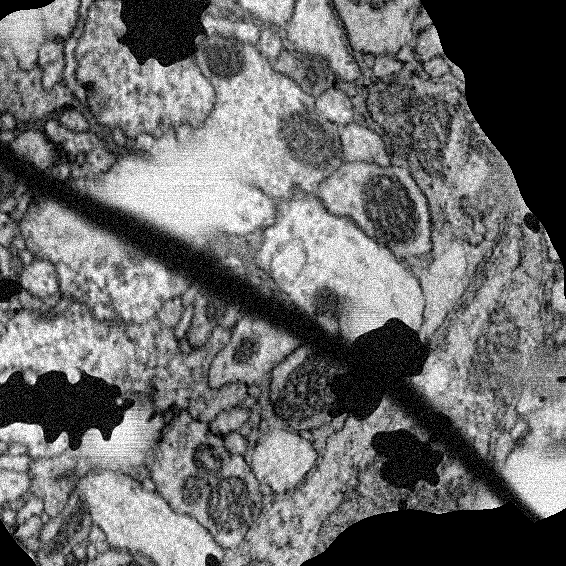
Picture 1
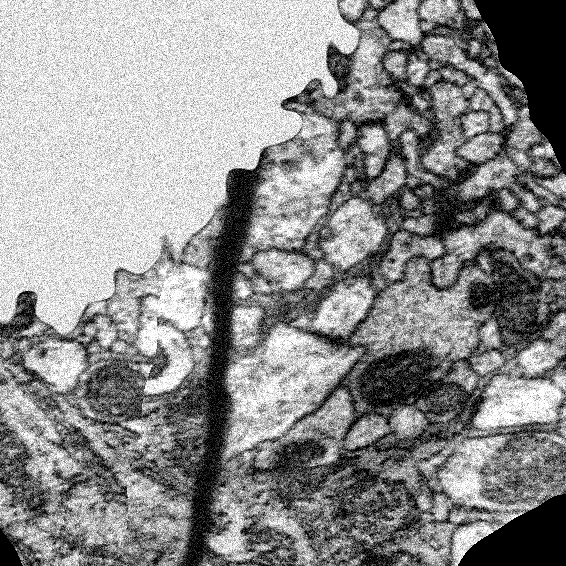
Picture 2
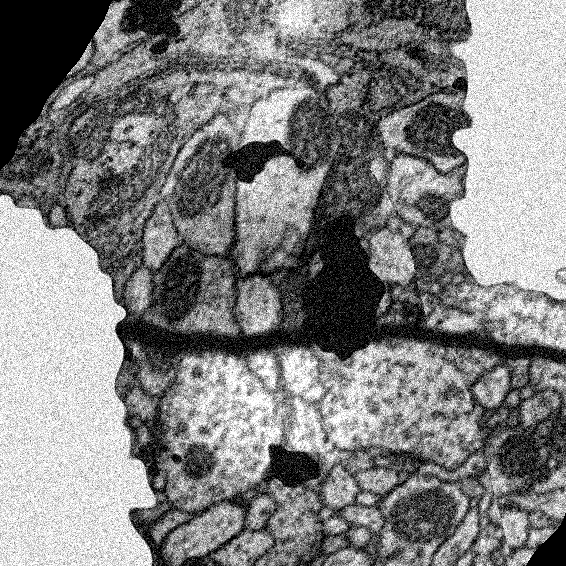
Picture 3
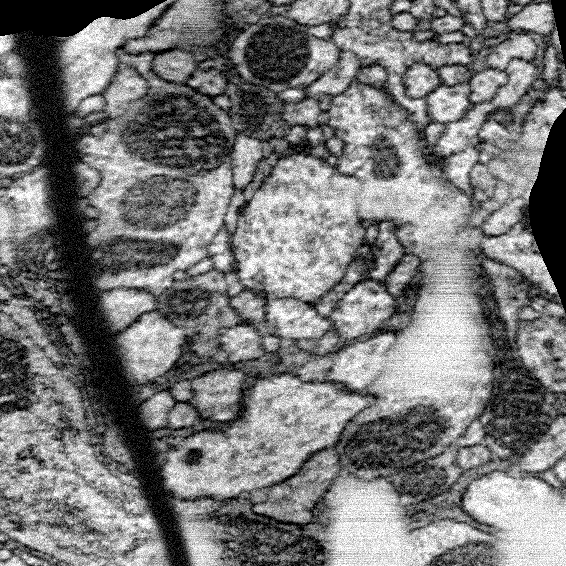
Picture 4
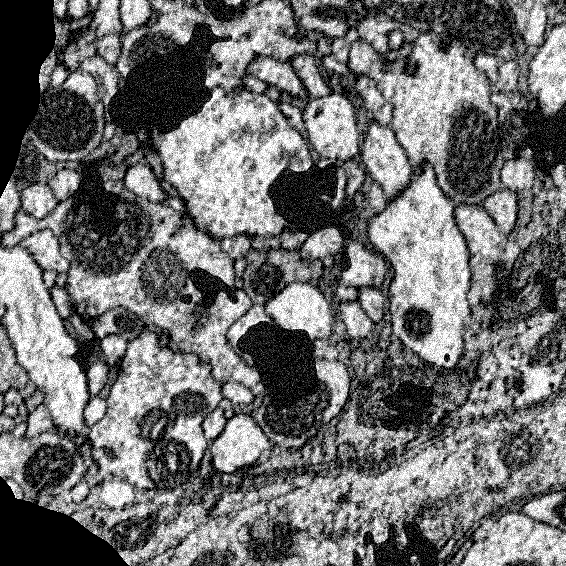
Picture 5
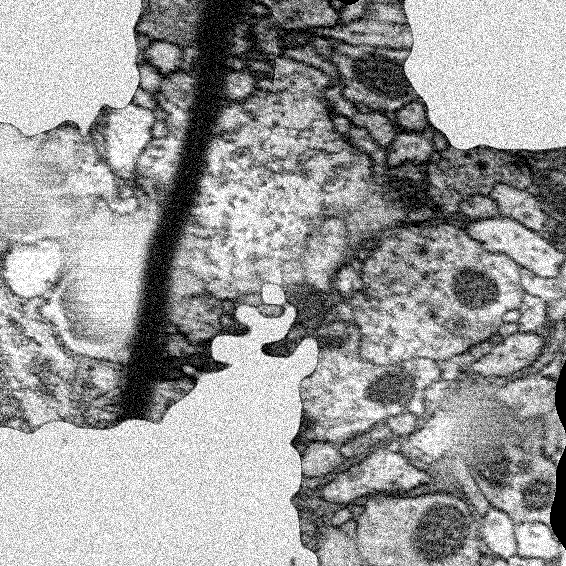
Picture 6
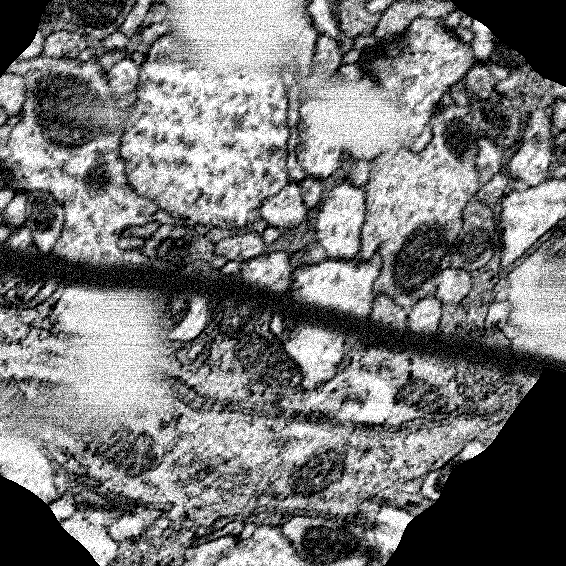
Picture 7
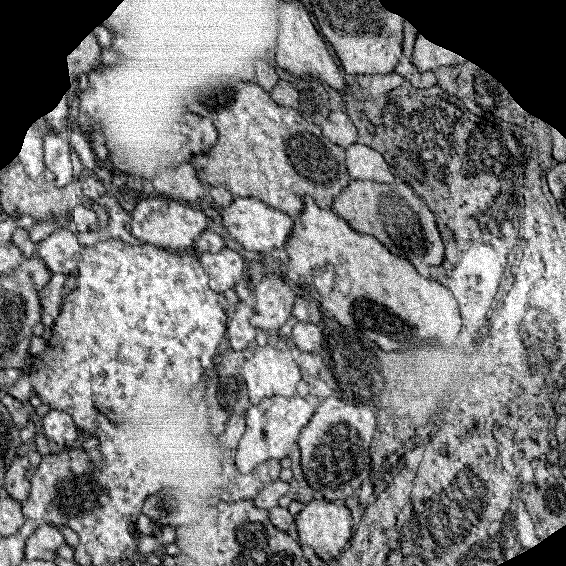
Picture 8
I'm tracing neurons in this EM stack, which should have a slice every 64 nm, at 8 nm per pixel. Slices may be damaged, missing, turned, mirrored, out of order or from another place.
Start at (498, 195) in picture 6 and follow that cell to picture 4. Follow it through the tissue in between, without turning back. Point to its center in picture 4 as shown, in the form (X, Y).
(513, 212)

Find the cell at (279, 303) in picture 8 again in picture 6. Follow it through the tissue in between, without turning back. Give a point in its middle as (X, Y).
(197, 317)

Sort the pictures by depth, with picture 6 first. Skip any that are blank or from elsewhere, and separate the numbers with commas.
6, 3, 1, 8, 7, 2, 5, 4

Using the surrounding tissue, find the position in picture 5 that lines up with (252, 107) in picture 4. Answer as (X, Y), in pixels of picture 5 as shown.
(108, 161)

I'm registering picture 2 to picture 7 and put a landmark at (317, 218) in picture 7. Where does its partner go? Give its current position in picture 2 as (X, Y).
(315, 297)

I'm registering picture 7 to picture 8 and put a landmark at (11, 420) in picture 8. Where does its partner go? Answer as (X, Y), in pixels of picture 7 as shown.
(116, 22)

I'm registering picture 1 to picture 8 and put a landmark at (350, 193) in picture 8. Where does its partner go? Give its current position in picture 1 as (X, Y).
(337, 170)

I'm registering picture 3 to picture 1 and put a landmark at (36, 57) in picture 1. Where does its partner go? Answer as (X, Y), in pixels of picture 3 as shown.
(255, 526)

